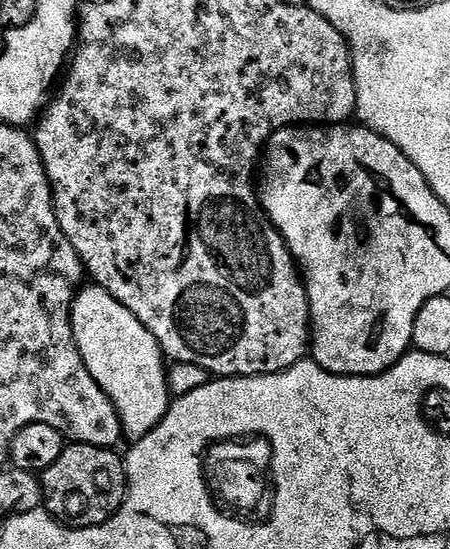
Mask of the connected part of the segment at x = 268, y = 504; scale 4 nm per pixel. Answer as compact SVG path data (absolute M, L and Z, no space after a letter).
M245 430L241 434L225 434L222 438L212 438L205 442L201 454L201 482L205 486L205 498L209 498L209 506L217 513L217 518L225 518L225 522L237 522L237 526L269 526L273 522L273 514L277 514L277 446L273 446L273 438L269 434L261 434L261 430Z

